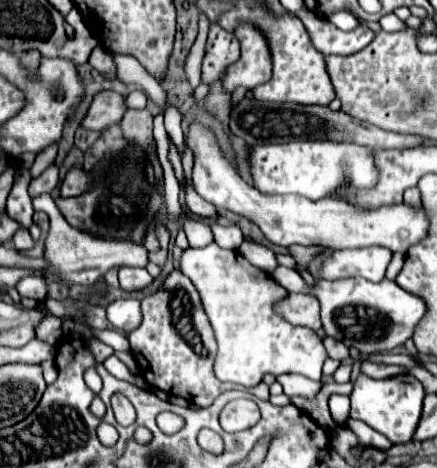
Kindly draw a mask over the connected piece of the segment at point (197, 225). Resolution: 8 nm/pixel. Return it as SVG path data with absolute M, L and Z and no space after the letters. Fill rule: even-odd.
M187 221L185 233L187 233L191 247L203 247L203 245L209 245L213 241L213 231L203 221Z

